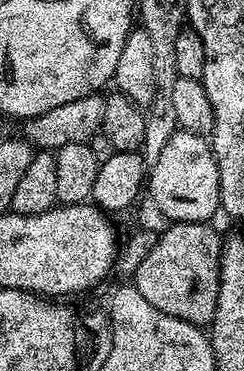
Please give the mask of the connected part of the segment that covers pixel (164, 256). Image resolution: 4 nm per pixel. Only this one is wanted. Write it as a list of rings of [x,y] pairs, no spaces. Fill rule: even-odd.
[[[176,222],[168,227],[156,237],[149,256],[141,260],[133,285],[153,308],[177,316],[177,320],[206,327],[217,308],[221,235],[207,222]]]

